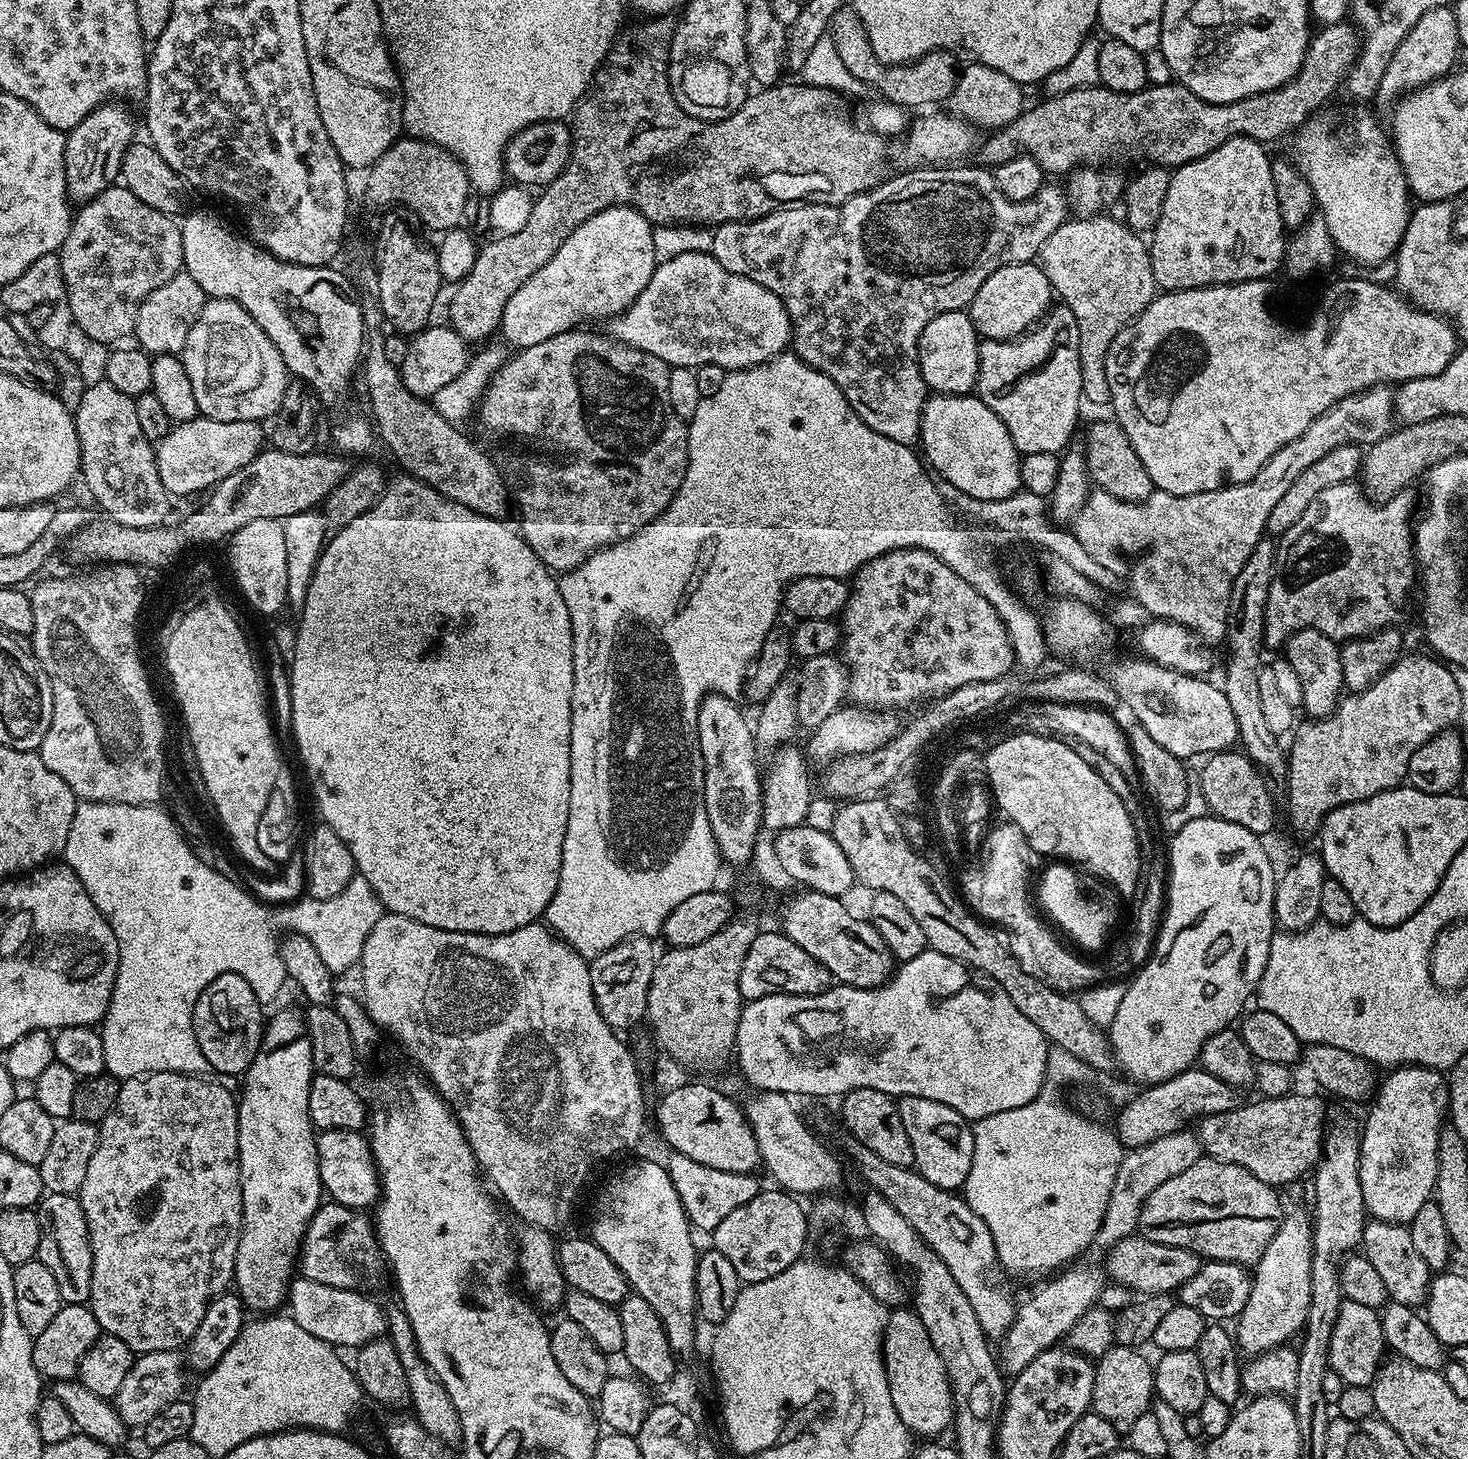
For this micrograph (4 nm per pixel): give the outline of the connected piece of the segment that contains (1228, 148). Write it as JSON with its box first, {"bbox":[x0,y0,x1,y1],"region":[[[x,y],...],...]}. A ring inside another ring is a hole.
{"bbox":[1150,136,1286,292],"region":[[[1235,136],[1230,142],[1222,142],[1218,150],[1210,150],[1210,154],[1171,173],[1170,190],[1166,190],[1166,202],[1162,202],[1162,218],[1150,236],[1152,273],[1157,289],[1181,292],[1187,288],[1205,288],[1207,284],[1268,280],[1276,271],[1281,271],[1286,229],[1274,195],[1272,160],[1264,148],[1261,141],[1251,140],[1249,136]]]}

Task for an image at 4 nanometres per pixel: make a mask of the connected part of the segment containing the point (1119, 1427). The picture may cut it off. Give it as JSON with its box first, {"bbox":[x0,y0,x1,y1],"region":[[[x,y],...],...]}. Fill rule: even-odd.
{"bbox":[1091,1346,1154,1434],"region":[[[1113,1346],[1095,1361],[1094,1394],[1091,1411],[1098,1413],[1114,1430],[1126,1434],[1137,1418],[1150,1411],[1154,1403],[1154,1368],[1136,1348]]]}

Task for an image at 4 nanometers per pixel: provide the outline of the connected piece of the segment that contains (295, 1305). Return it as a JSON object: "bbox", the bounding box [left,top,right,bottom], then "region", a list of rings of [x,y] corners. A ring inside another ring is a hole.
{"bbox":[286,1278,386,1350],"region":[[[296,1278],[288,1285],[286,1308],[302,1330],[340,1350],[359,1350],[371,1340],[381,1339],[386,1332],[383,1307],[379,1303],[376,1305],[370,1297],[363,1296],[356,1288],[322,1286],[322,1282]]]}

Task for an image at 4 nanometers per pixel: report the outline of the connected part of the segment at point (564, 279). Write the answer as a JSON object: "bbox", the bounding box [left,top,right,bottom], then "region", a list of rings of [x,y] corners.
{"bbox":[500,205,658,350],"region":[[[628,205],[608,207],[592,215],[566,238],[550,262],[514,292],[500,320],[500,334],[519,350],[573,331],[584,320],[608,320],[620,315],[653,277],[658,263],[654,258],[653,227]]]}

